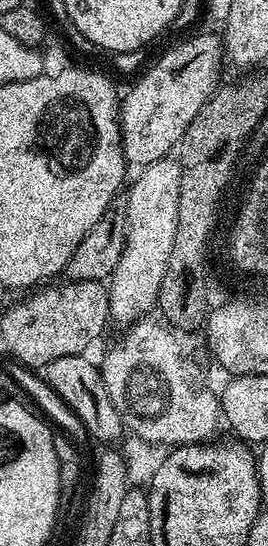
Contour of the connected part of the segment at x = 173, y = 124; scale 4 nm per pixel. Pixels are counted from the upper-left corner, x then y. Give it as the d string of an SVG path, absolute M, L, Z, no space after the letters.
M200 33L197 37L192 37L189 41L166 50L145 71L144 77L137 79L136 86L125 97L123 94L122 104L118 109L118 120L120 135L124 143L124 160L129 166L143 167L155 161L163 161L171 154L168 153L171 149L173 152L179 146L180 140L184 138L186 127L190 127L194 115L202 111L204 104L212 98L212 94L221 84L220 61L222 65L224 60L224 46L221 38L217 34L215 37L212 33Z

